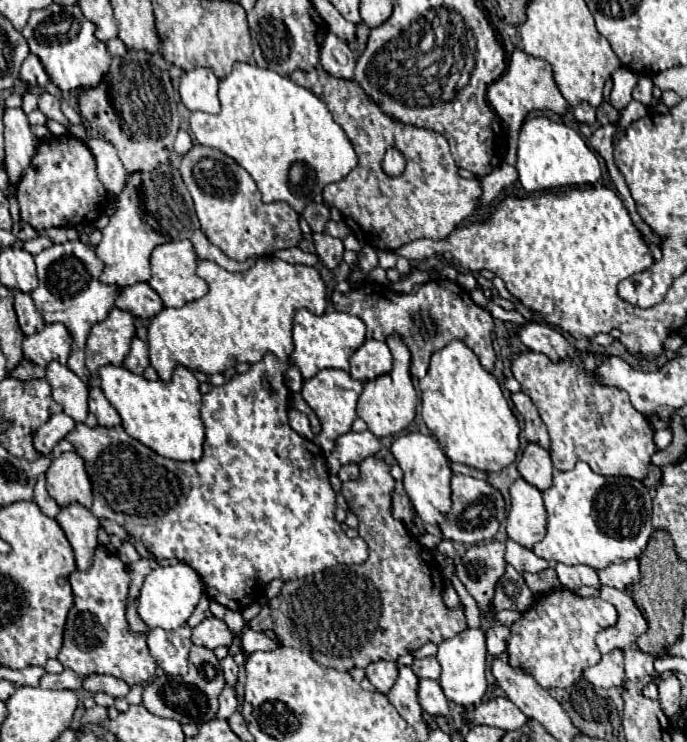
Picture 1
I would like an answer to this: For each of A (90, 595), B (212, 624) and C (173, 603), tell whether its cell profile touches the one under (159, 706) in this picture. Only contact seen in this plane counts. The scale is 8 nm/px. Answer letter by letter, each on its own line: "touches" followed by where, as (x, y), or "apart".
A: touches (152, 678)
B: touches (204, 646)
C: apart

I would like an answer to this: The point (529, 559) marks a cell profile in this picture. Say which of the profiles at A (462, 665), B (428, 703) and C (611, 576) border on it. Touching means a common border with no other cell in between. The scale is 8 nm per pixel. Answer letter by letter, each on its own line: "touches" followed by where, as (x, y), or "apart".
A: apart
B: apart
C: apart

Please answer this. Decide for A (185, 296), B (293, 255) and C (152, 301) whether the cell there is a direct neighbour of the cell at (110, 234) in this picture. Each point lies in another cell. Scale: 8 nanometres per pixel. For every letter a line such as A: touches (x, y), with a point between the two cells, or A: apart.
A: touches (159, 245)
B: apart
C: touches (134, 283)

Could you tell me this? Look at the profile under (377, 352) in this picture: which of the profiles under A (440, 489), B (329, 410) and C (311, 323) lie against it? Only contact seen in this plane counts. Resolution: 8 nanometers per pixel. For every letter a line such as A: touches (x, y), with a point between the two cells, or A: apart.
A: apart
B: touches (354, 378)
C: touches (352, 354)

